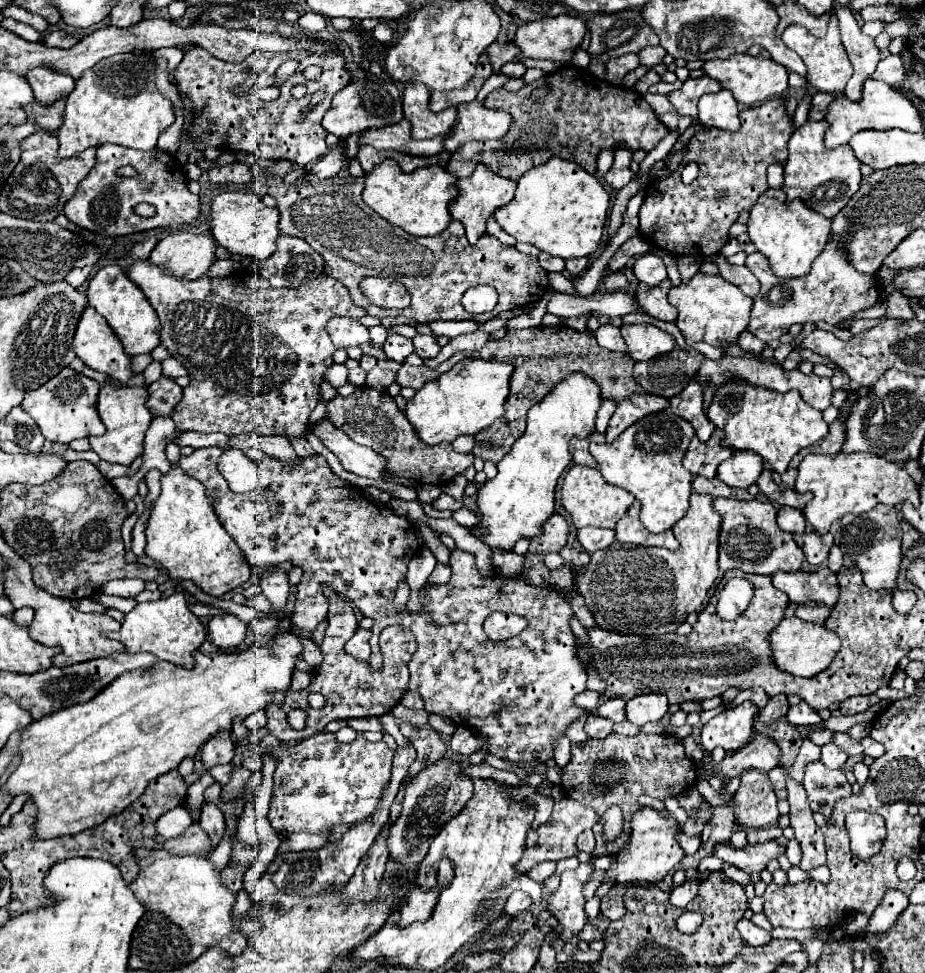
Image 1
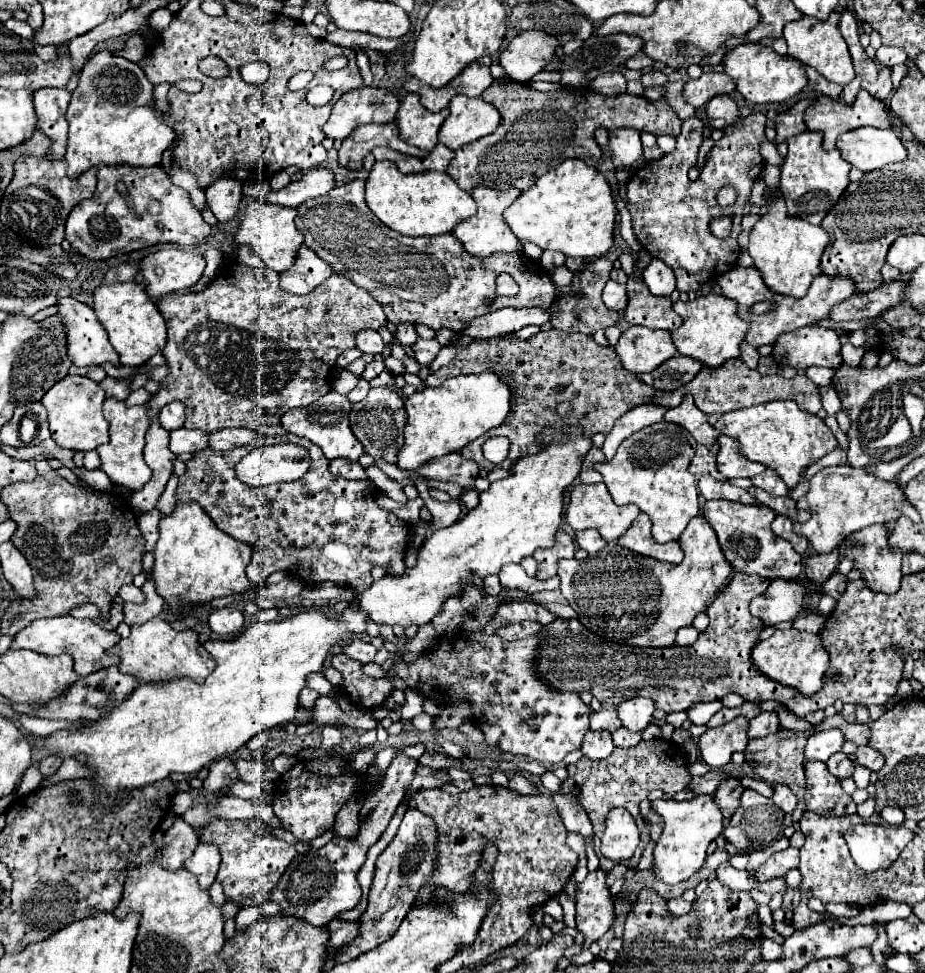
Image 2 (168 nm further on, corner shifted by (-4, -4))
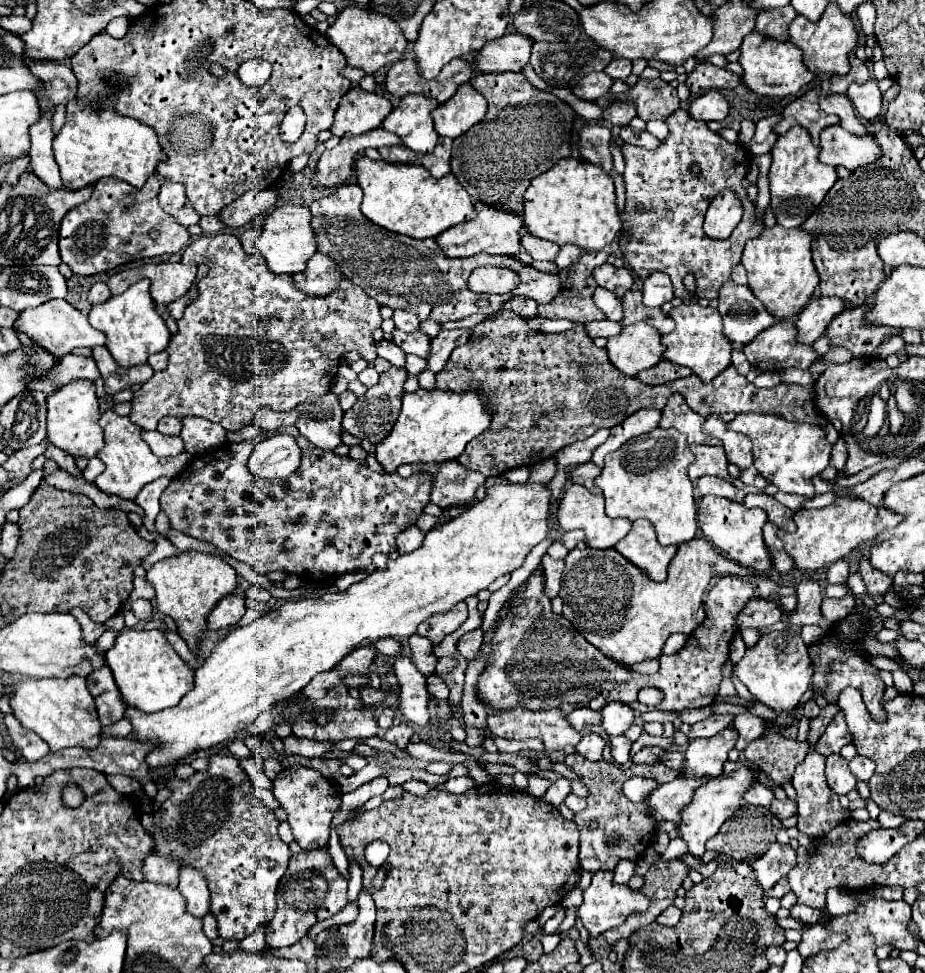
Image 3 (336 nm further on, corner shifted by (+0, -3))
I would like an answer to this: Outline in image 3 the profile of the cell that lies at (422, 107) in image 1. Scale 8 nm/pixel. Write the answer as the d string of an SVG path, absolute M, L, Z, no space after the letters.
M403 96L399 106L383 120L383 128L397 134L407 148L419 154L431 154L437 144L431 110L439 104L425 96Z

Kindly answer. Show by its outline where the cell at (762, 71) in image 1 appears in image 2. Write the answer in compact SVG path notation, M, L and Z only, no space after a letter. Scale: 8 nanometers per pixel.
M747 41L737 45L737 49L727 51L723 65L725 65L725 73L737 83L737 91L751 103L781 103L795 97L807 85L807 77L801 61L789 55L777 55L773 49L769 49L763 43Z

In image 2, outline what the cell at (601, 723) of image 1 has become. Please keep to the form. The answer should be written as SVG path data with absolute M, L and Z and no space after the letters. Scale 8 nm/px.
M587 731L581 751L585 757L589 759L607 759L613 753L615 745L611 741L611 733L609 731Z

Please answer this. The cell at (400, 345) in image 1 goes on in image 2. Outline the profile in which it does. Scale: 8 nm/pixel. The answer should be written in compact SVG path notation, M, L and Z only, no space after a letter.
M401 323L397 325L395 337L405 343L405 345L413 345L413 341L417 341L417 333L415 333L415 325L413 323Z

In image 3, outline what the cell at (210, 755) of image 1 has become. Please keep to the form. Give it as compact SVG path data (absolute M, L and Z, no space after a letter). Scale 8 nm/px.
M211 756L207 772L195 772L189 780L171 776L167 780L167 786L173 790L173 794L167 798L167 802L163 802L159 810L163 826L157 826L153 832L155 848L161 854L177 856L185 864L195 864L205 872L211 890L211 912L217 918L219 936L223 940L241 940L249 936L259 924L273 918L277 884L285 874L291 856L289 846L277 834L279 820L275 818L273 810L265 808L263 802L251 794L249 776L245 776L239 760L233 756Z

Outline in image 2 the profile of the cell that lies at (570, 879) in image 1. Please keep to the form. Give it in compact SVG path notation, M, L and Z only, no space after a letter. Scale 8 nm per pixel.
M597 869L587 875L579 885L575 907L577 907L577 929L587 935L585 949L603 937L615 921L615 897L607 887L607 873Z

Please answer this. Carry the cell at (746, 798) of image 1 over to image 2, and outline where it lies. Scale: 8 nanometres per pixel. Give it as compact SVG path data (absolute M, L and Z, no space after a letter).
M747 789L741 797L741 807L727 823L723 837L741 853L751 853L769 847L783 835L785 813L767 797Z

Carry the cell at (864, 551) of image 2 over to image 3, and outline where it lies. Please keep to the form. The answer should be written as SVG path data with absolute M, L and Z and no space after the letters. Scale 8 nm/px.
M861 558L861 560L859 560L859 574L863 576L863 582L867 584L867 590L869 590L871 598L873 598L877 604L883 602L881 596L891 588L893 576L883 574L883 572L877 572L867 558Z

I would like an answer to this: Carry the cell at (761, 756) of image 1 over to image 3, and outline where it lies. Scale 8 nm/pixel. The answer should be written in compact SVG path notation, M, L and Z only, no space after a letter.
M675 778L673 782L661 784L649 794L649 808L657 816L657 820L679 818L679 812L693 798L693 790L697 790L703 782L697 778Z

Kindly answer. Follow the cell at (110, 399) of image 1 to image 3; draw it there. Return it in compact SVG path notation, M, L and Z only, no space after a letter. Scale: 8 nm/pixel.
M105 410L99 418L99 424L105 430L105 446L101 452L97 452L97 458L103 460L103 464L107 468L103 470L103 474L97 476L95 486L107 494L115 494L125 500L135 500L135 496L141 492L141 488L145 484L149 484L161 476L175 478L193 458L187 452L183 452L179 456L171 456L171 458L155 456L141 438L143 430L135 422L131 422L129 416L119 416L113 410Z

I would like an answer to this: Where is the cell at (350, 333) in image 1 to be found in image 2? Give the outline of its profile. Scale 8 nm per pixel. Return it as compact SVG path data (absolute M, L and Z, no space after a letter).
M363 331L361 335L357 335L357 349L361 349L363 353L381 353L385 349L385 343L381 339L379 333L375 331Z

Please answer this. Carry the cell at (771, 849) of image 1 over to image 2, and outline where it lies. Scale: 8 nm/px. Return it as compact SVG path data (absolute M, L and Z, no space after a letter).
M789 847L785 851L771 855L769 861L757 869L757 879L769 881L769 879L775 879L775 877L785 877L785 873L795 869L797 865L799 865L799 849Z

